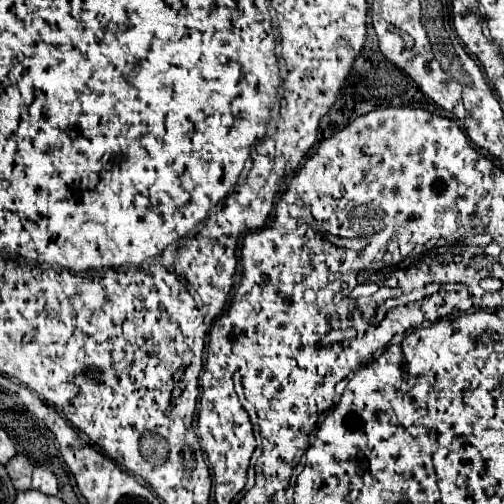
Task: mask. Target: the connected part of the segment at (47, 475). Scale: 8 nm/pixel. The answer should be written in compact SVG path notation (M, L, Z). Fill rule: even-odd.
M34 467L32 489L38 489L38 491L42 491L46 495L56 495L58 493L58 481L52 475L52 471L48 471L46 467Z

